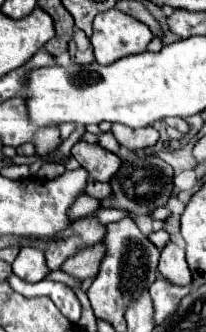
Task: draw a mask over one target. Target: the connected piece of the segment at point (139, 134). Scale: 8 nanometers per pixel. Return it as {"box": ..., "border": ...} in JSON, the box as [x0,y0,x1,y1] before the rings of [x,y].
{"box":[112,123,160,151],"border":[[[114,123],[114,125],[112,125],[112,133],[114,133],[116,141],[118,141],[122,147],[130,149],[130,151],[152,147],[152,145],[156,145],[158,139],[160,139],[160,133],[158,133],[154,127],[130,129],[130,127],[126,127],[126,125]]]}

